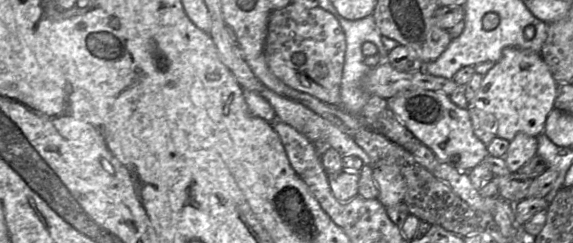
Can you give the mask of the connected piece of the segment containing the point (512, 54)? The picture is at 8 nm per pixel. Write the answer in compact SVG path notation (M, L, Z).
M514 47L505 48L501 58L483 76L470 105L492 114L497 121L496 136L512 141L517 134L538 137L554 109L557 82L540 53Z

